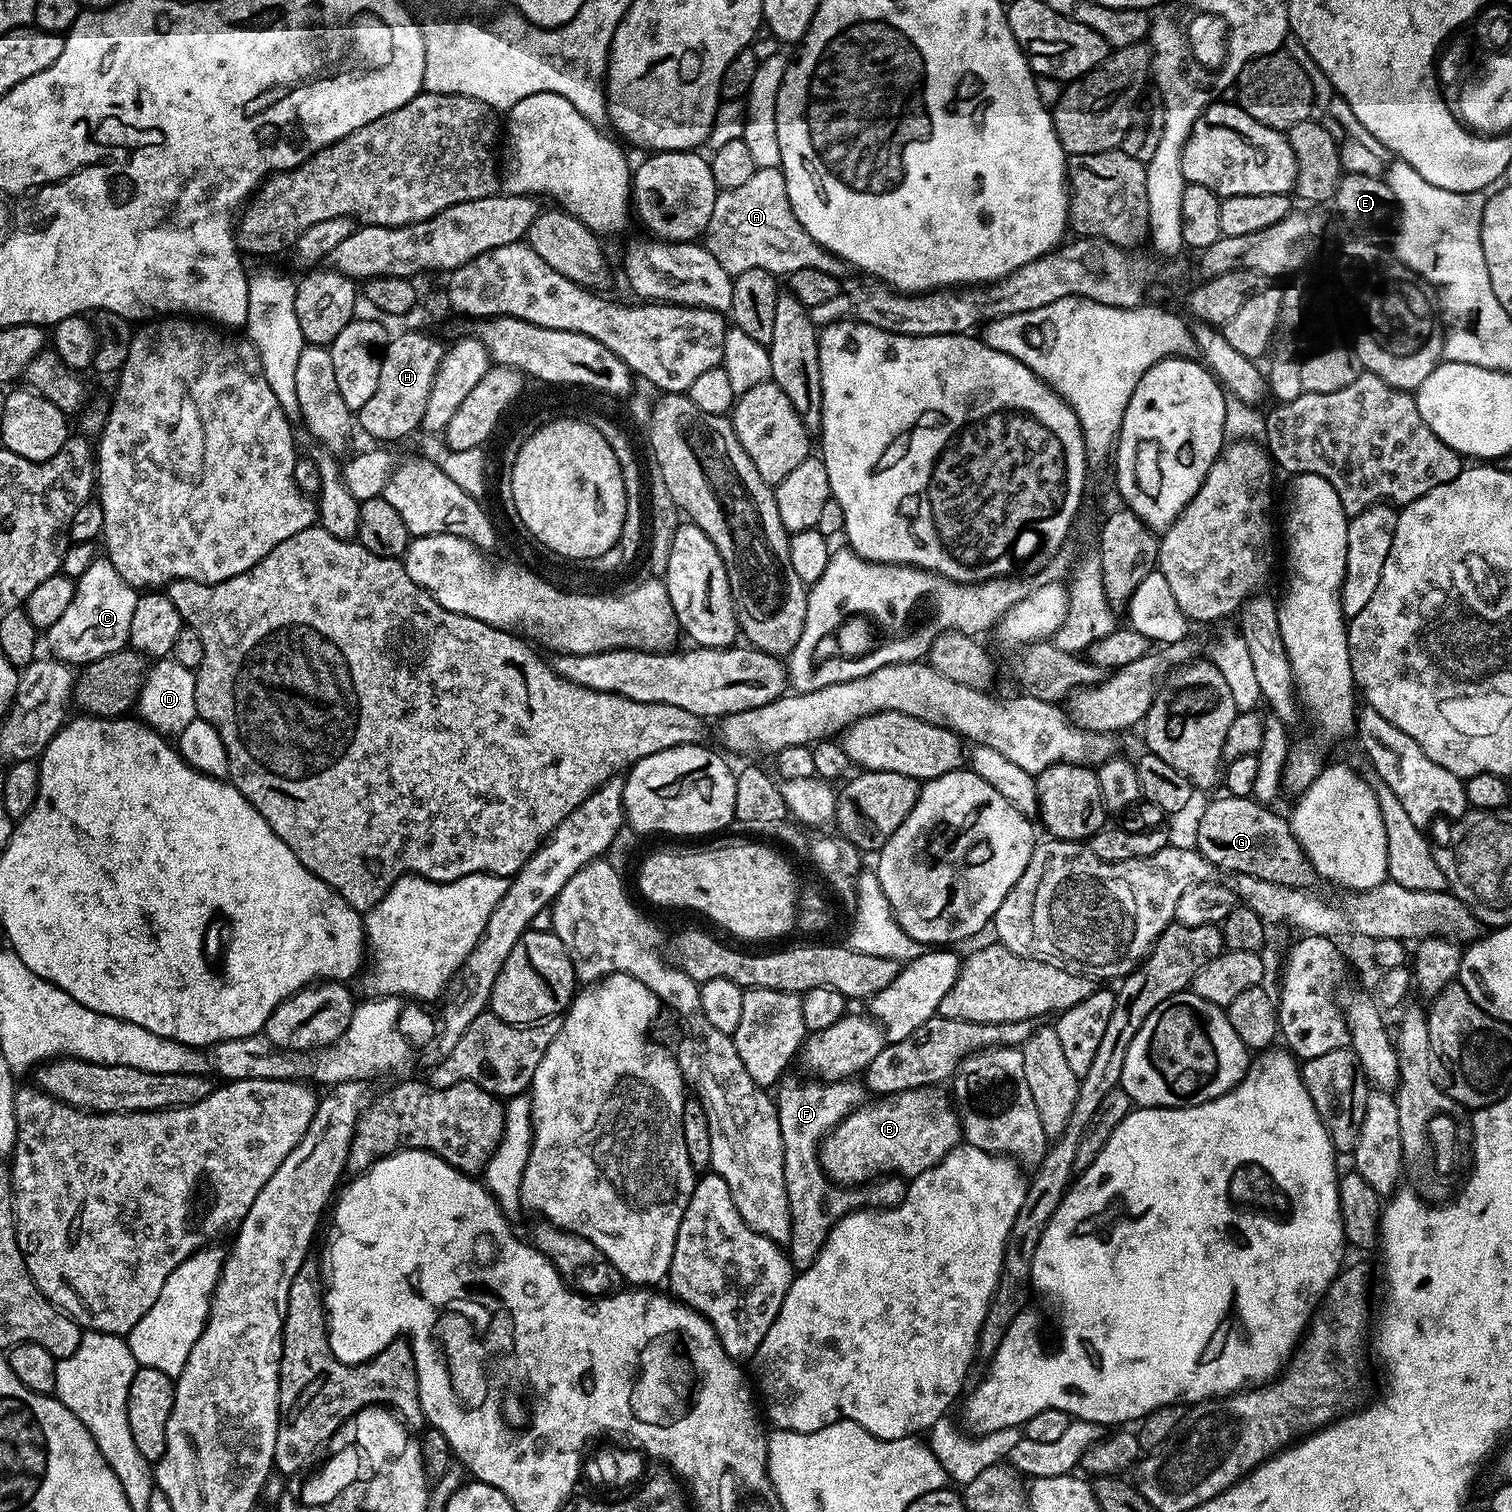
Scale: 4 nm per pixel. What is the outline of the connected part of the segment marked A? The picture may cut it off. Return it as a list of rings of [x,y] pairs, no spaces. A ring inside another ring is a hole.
[[[757,168],[744,185],[734,186],[734,190],[717,191],[714,211],[710,213],[710,222],[704,231],[702,243],[718,265],[719,271],[732,278],[742,274],[742,270],[751,268],[766,270],[777,278],[787,277],[794,270],[826,270],[826,274],[840,278],[846,271],[844,261],[814,242],[798,218],[794,218],[794,210],[786,194],[784,173],[779,168]]]

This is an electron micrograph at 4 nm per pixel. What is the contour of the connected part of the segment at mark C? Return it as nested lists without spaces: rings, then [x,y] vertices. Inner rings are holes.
[[[104,554],[97,555],[96,560],[90,564],[90,570],[86,570],[86,574],[82,574],[75,581],[74,602],[70,602],[70,607],[63,612],[62,618],[58,618],[58,622],[54,622],[54,626],[46,630],[49,648],[47,651],[55,659],[69,666],[83,666],[93,664],[106,654],[114,654],[128,644],[130,621],[134,618],[134,606],[138,592],[124,581],[122,574],[118,574],[118,570],[114,570],[114,566]]]

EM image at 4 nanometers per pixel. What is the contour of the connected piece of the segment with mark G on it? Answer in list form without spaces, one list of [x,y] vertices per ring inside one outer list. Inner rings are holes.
[[[1222,796],[1203,810],[1196,828],[1195,847],[1217,869],[1262,878],[1276,885],[1309,889],[1316,882],[1312,864],[1294,838],[1291,823],[1272,810],[1249,796]]]

